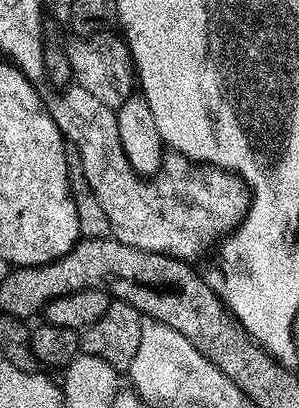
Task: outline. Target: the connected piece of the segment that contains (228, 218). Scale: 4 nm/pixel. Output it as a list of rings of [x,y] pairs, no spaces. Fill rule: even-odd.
[[[70,84],[58,89],[53,95],[48,95],[47,105],[49,114],[61,129],[66,143],[74,146],[83,160],[83,176],[87,176],[91,192],[95,192],[99,204],[103,204],[103,212],[107,212],[110,235],[123,244],[131,244],[131,248],[149,250],[152,254],[169,254],[173,258],[194,260],[193,258],[199,257],[213,241],[216,243],[232,234],[249,211],[249,186],[238,174],[221,170],[217,166],[192,162],[176,152],[170,153],[162,161],[161,169],[152,175],[151,180],[136,174],[121,147],[116,109],[102,104],[95,96],[91,96],[91,92],[87,92],[87,88]]]

